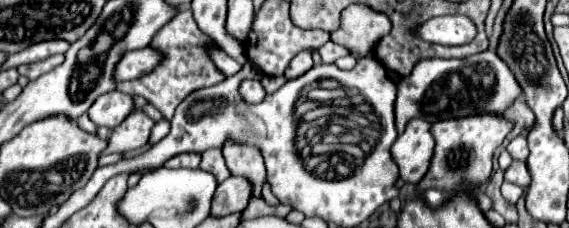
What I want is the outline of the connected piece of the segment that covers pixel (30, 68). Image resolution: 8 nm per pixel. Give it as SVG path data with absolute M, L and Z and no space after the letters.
M52 55L52 57L44 59L44 61L20 65L20 67L18 67L18 73L20 73L20 75L26 75L28 79L38 79L40 75L44 75L44 73L52 71L54 67L58 67L62 61L64 61L64 55Z

